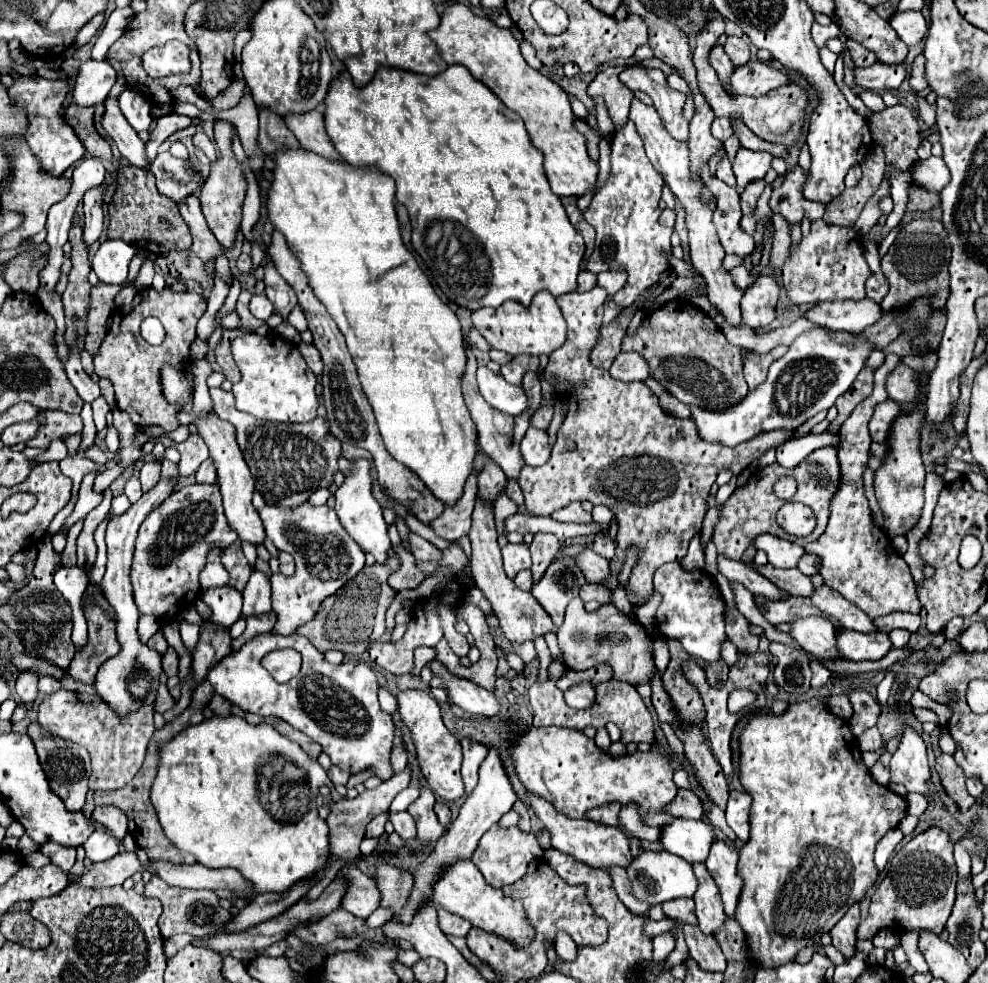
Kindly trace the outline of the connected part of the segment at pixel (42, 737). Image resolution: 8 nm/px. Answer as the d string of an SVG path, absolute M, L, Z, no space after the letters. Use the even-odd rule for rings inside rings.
M30 724L28 726L28 736L32 738L40 764L46 772L46 778L50 782L50 788L62 798L62 802L66 804L68 810L76 812L84 806L86 800L86 792L88 792L88 776L90 776L90 756L82 746L76 746L74 742L62 740L58 736L48 734L40 724ZM58 738L58 740L56 740Z

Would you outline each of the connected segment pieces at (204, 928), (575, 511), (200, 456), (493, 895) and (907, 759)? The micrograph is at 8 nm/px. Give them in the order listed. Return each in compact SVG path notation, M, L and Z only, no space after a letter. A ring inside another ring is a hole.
M152 876L150 882L144 888L144 894L148 898L158 898L164 906L164 912L160 916L160 932L164 938L170 938L174 934L190 934L194 938L206 938L212 932L222 932L224 926L228 924L228 920L232 920L230 912L220 908L218 904L218 896L212 890L186 890L186 888L174 888L168 886L162 878Z
M572 502L572 504L566 506L564 510L552 512L552 518L560 520L560 522L592 522L590 512L586 512L580 502Z
M192 434L188 440L184 442L176 443L173 440L164 436L150 438L150 441L154 444L162 443L165 447L175 446L180 452L180 462L178 462L178 470L180 470L180 478L186 478L190 474L194 474L198 470L198 466L208 458L208 446L206 442Z
M460 860L456 866L450 866L434 886L432 900L440 904L448 912L456 912L472 922L472 926L492 932L504 940L508 940L514 948L526 948L534 938L534 928L530 926L522 902L504 896L502 890L496 890L484 882L484 876L472 864L472 860Z
M912 728L904 730L902 742L896 754L890 760L890 782L900 782L908 788L908 792L922 794L928 802L932 800L928 780L930 780L930 766L928 766L928 752L926 744Z

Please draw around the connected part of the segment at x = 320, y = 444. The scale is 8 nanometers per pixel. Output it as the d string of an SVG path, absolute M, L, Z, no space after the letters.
M212 388L210 396L214 400L216 414L236 428L236 440L244 454L246 464L256 480L256 490L266 502L276 502L276 506L298 506L306 502L318 488L328 488L334 482L334 472L338 470L340 442L328 432L328 424L322 418L310 424L284 426L276 422L264 422L250 414L234 408L234 396L220 388Z

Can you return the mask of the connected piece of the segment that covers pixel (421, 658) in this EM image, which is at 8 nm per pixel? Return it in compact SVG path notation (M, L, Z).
M422 646L422 648L416 648L416 652L414 652L414 668L412 668L412 676L414 678L420 678L420 672L422 672L422 668L424 666L428 666L428 662L434 658L434 648L426 648L426 646Z

